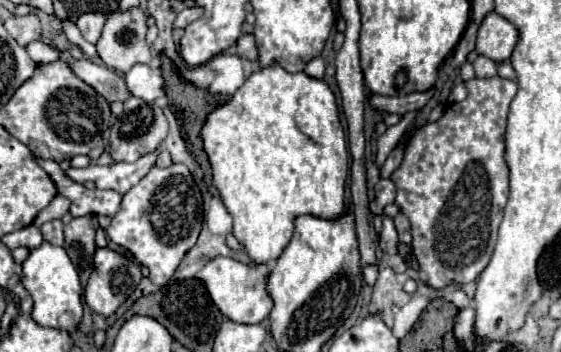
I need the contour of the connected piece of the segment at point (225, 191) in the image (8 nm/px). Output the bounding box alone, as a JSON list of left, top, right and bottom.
[202,64,348,264]

